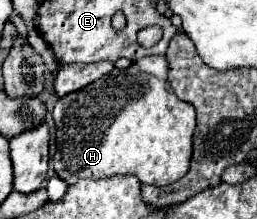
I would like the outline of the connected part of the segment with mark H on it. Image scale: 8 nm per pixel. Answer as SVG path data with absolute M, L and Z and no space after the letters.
M145 57L127 69L113 69L89 87L61 97L55 103L53 121L57 127L53 169L69 185L83 177L99 179L127 173L145 185L165 187L189 169L195 109L177 99L169 87L165 57Z

